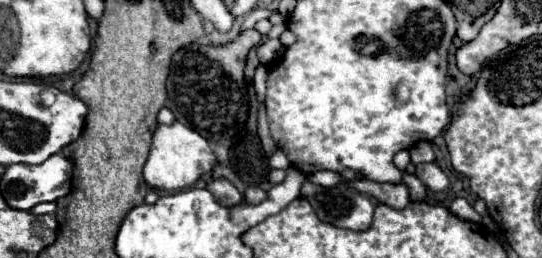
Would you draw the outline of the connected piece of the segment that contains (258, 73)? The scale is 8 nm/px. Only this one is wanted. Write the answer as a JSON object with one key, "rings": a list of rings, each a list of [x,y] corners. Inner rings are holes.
{"rings":[[[259,64],[255,70],[255,76],[253,76],[253,86],[257,92],[257,104],[259,106],[265,102],[265,78],[267,78],[267,68],[263,64]]]}

